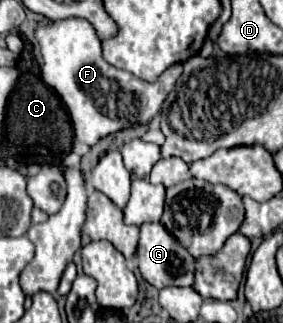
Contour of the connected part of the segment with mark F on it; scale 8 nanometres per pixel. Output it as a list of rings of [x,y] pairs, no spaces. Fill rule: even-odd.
[[[72,17],[58,23],[48,21],[46,25],[40,25],[36,29],[36,37],[44,55],[42,79],[52,89],[56,89],[56,93],[68,107],[76,139],[90,147],[96,145],[102,137],[112,135],[120,129],[150,123],[158,115],[160,105],[174,87],[176,79],[182,75],[182,63],[174,63],[156,81],[150,83],[138,79],[130,71],[106,63],[106,59],[102,57],[102,41],[94,33],[92,25],[84,19]]]

